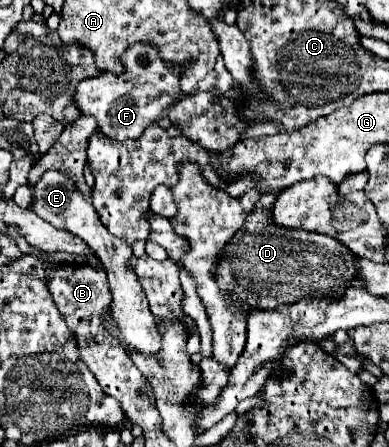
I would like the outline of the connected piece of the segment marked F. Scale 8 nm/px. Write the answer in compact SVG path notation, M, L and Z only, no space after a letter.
M133 43L123 53L121 65L125 69L121 75L101 71L99 77L91 77L79 83L75 93L75 101L79 103L81 111L95 117L99 129L115 141L139 139L139 135L143 135L143 131L151 123L159 121L163 111L169 109L183 95L179 85L183 65L163 61L155 45Z

